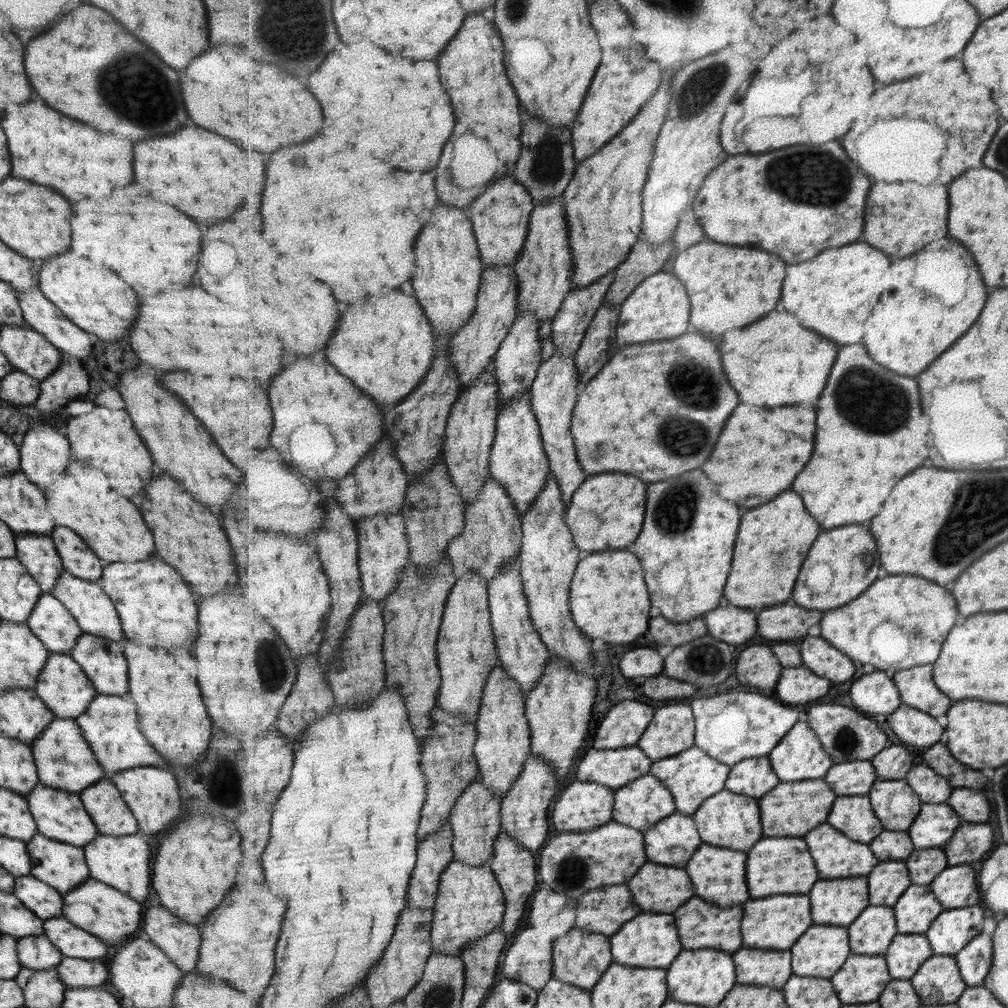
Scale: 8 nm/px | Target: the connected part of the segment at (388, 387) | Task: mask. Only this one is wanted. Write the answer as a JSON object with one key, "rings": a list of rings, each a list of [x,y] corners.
{"rings":[[[392,292],[373,304],[365,302],[363,306],[351,306],[343,316],[343,324],[339,324],[339,332],[335,332],[335,340],[331,340],[325,352],[329,362],[339,368],[339,373],[343,372],[347,378],[351,378],[383,409],[389,405],[399,405],[423,383],[423,379],[434,366],[436,349],[437,336],[419,302],[403,292]]]}

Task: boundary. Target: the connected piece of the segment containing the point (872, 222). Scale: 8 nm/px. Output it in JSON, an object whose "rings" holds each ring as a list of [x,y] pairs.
{"rings":[[[877,182],[867,200],[865,240],[883,252],[905,258],[927,244],[947,236],[949,190],[947,186],[921,186],[915,182]]]}

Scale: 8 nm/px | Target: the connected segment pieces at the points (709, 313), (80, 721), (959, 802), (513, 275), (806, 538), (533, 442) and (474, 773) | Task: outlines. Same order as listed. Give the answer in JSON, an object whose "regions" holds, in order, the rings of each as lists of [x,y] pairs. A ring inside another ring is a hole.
{"regions":[[[[701,242],[683,251],[674,260],[673,272],[687,284],[691,296],[691,324],[713,338],[721,338],[731,328],[743,328],[777,308],[785,282],[787,264],[769,252]]],[[[96,694],[83,714],[74,720],[83,734],[83,738],[95,757],[97,764],[103,768],[103,774],[111,778],[115,772],[137,768],[137,766],[153,766],[153,768],[167,768],[165,760],[141,736],[137,728],[137,716],[135,716],[135,704],[127,702],[127,697],[107,696]]],[[[956,788],[947,803],[969,822],[987,822],[991,818],[991,804],[979,790]]],[[[513,265],[486,267],[482,274],[482,286],[478,296],[478,308],[470,318],[466,326],[455,334],[450,340],[448,352],[450,352],[451,364],[459,371],[461,387],[463,391],[477,381],[485,369],[492,366],[494,356],[502,347],[515,320],[518,319],[519,279]]],[[[793,490],[783,492],[783,496],[777,496],[771,504],[763,504],[763,508],[749,510],[743,516],[739,530],[735,564],[729,576],[729,584],[725,588],[727,600],[743,608],[761,608],[787,602],[795,590],[799,570],[811,546],[819,538],[819,532],[821,532],[819,522],[805,510],[803,498]],[[781,552],[789,554],[791,566],[787,572],[777,574],[775,562],[779,560]]],[[[531,391],[513,399],[501,409],[498,416],[498,431],[491,451],[490,474],[507,490],[521,517],[542,494],[550,476],[550,460],[542,439],[541,426],[531,406]]],[[[438,703],[432,712],[432,717],[434,718],[434,731],[426,740],[422,750],[422,769],[426,772],[427,798],[422,808],[422,819],[418,832],[420,843],[428,836],[442,830],[444,824],[450,822],[455,803],[458,802],[466,788],[480,776],[474,751],[474,746],[478,742],[476,722],[453,716],[438,706]]]]}

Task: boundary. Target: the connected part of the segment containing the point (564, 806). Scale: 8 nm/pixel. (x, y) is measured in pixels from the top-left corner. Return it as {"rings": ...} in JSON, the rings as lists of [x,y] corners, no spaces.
{"rings":[[[570,779],[568,787],[561,790],[559,800],[555,803],[552,812],[554,827],[565,832],[591,832],[614,818],[614,804],[615,793],[612,788],[596,782]]]}

